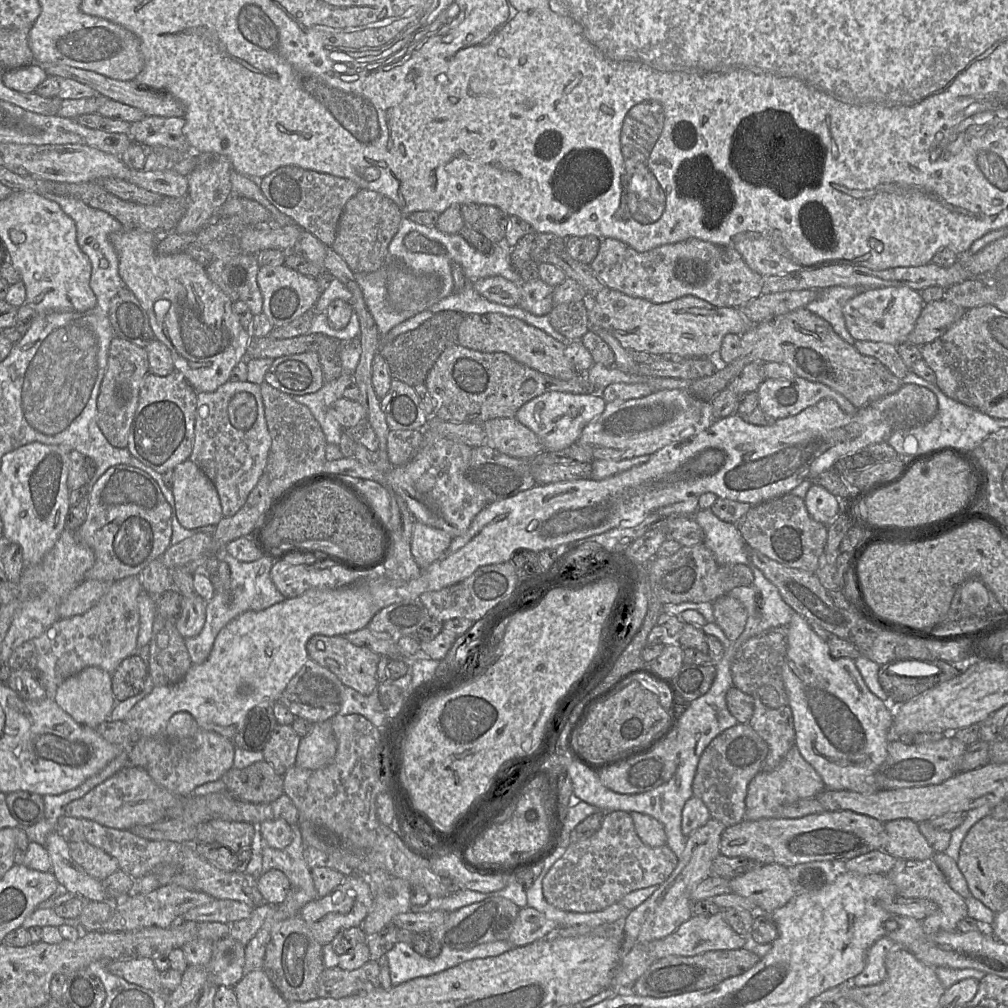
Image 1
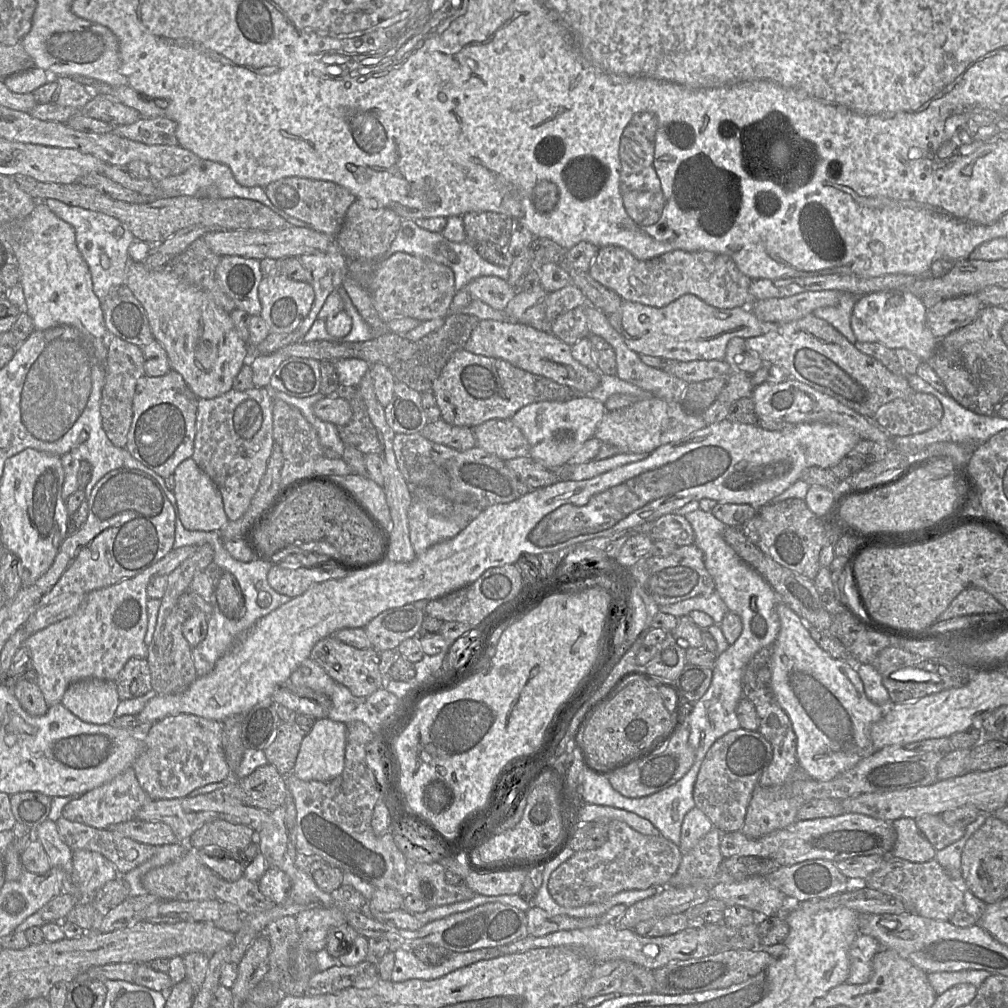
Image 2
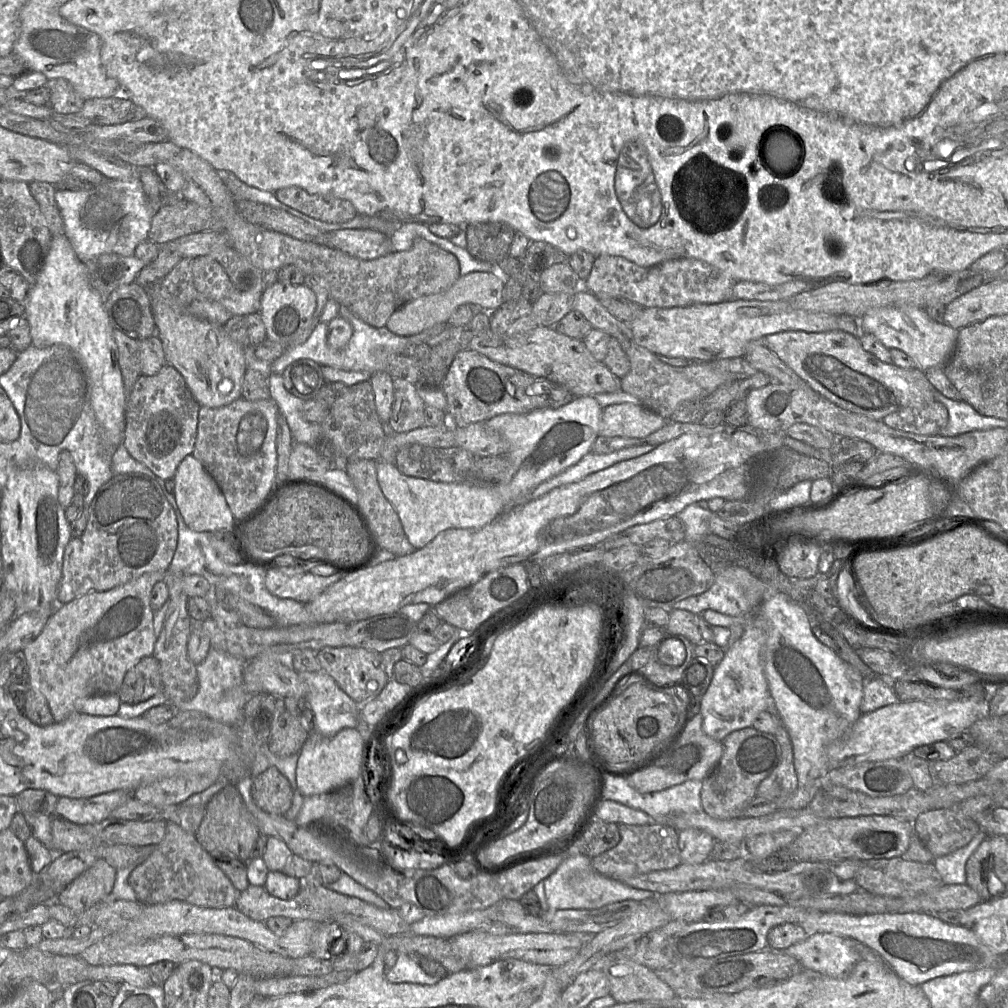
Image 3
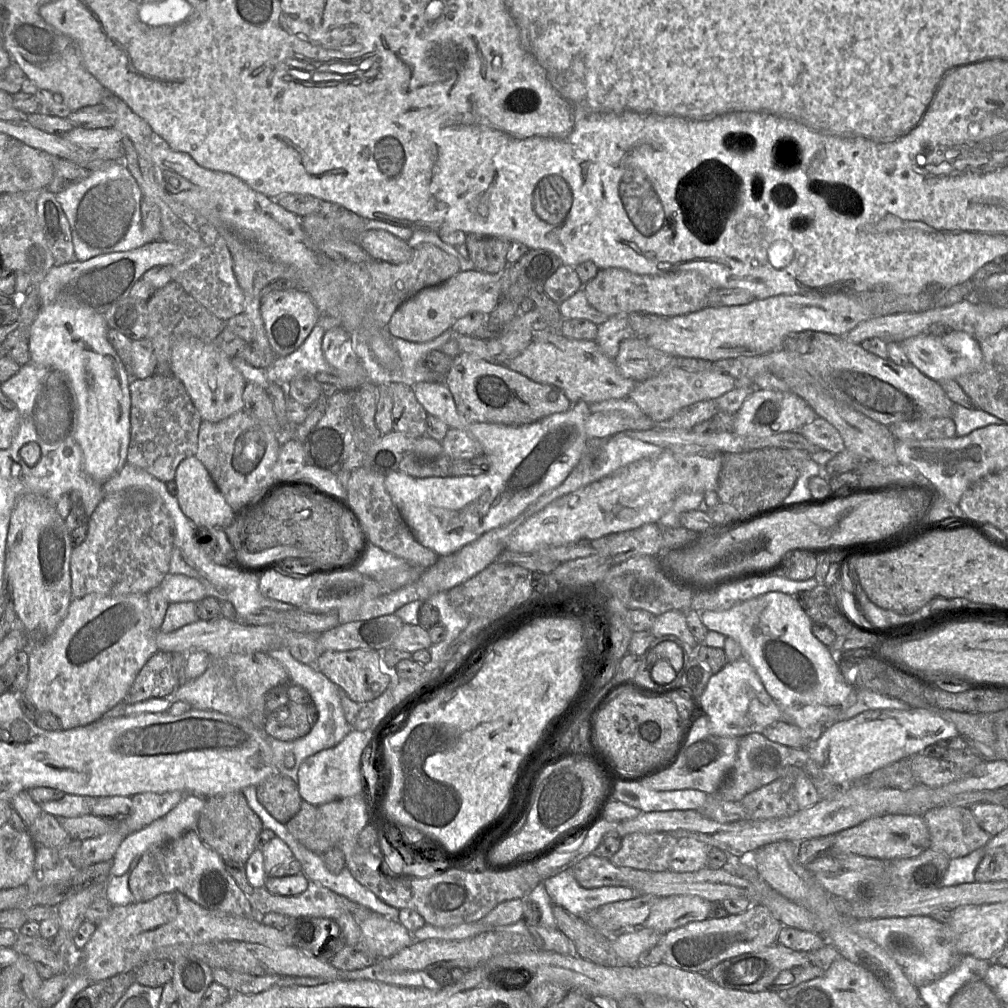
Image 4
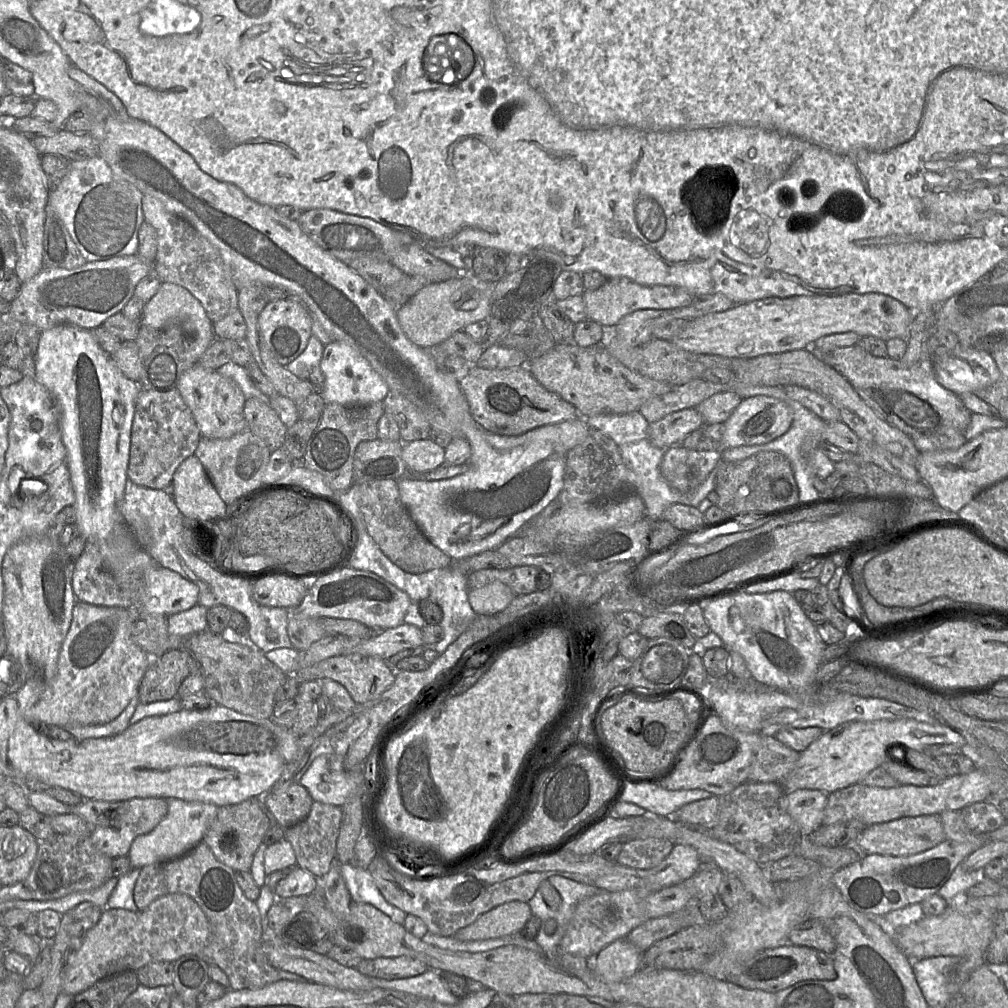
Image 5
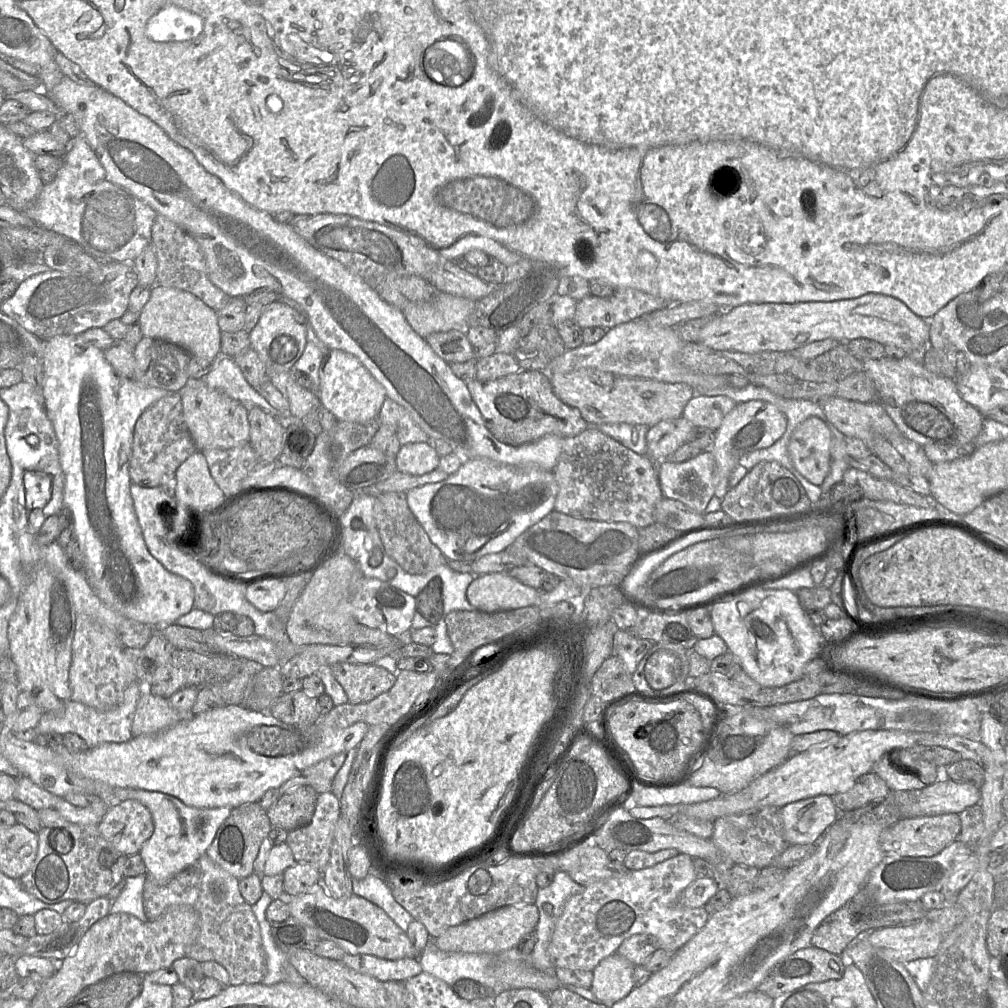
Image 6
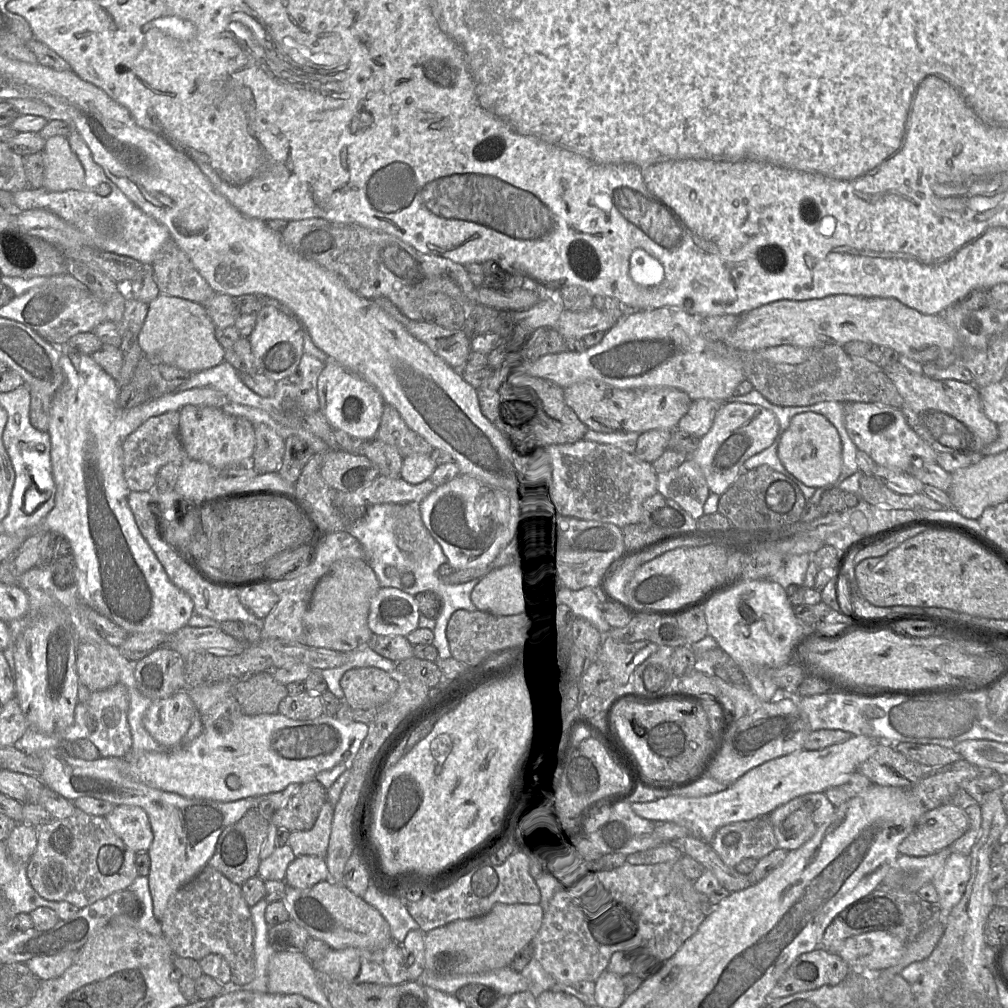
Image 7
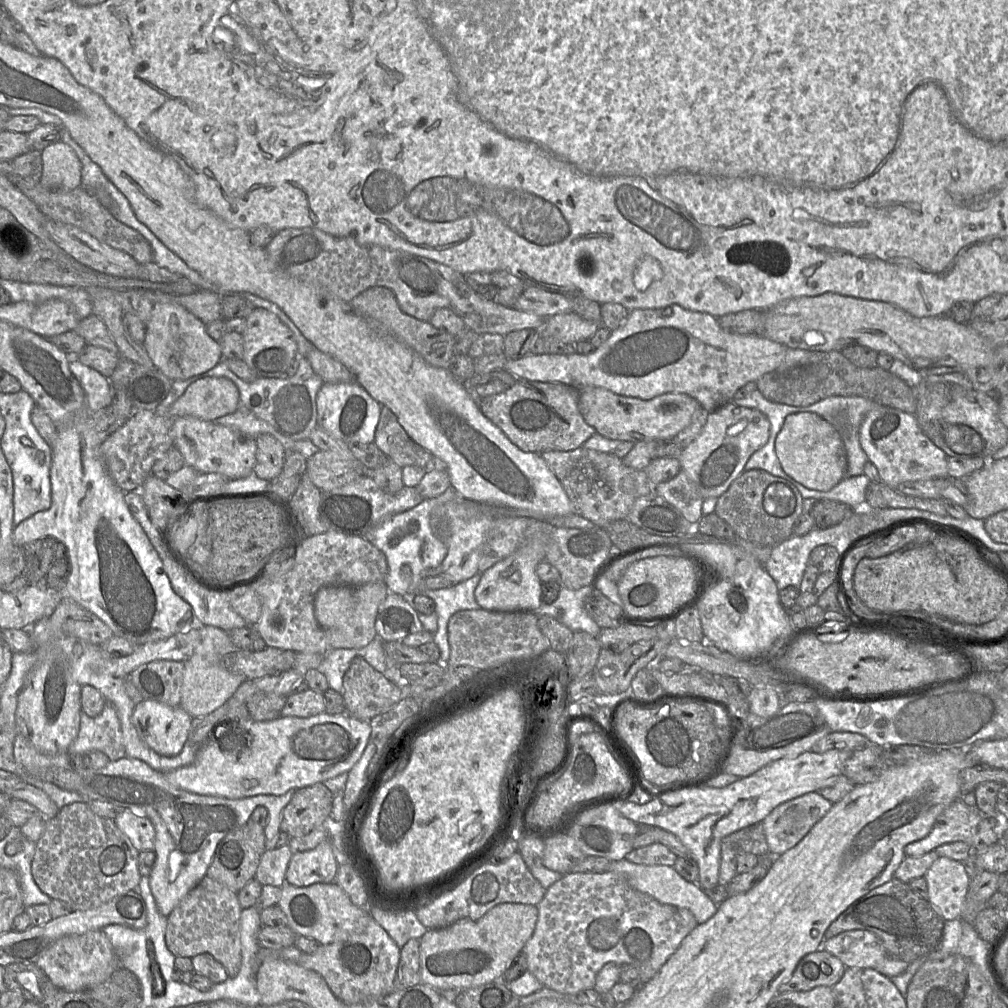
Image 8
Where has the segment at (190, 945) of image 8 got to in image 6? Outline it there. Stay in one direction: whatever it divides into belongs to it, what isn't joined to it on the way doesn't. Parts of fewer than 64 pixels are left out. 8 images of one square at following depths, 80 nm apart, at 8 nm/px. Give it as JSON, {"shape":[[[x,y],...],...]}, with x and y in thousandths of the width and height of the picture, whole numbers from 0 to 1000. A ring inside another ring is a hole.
{"shape":[[[205,846],[164,877],[145,869],[142,884],[143,905],[154,913],[168,900],[186,898],[197,908],[198,926],[185,949],[198,955],[213,953],[225,962],[228,978],[259,975],[265,964],[257,916],[250,898],[240,890],[237,873],[216,859]]]}

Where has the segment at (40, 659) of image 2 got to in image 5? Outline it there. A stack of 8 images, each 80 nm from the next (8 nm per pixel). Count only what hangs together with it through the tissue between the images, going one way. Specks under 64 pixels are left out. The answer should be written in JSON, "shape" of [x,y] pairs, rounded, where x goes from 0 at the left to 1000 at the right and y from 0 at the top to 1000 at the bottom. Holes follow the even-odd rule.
{"shape":[[[76,596],[68,626],[59,648],[57,667],[52,674],[31,669],[24,681],[16,687],[19,707],[32,718],[35,715],[58,720],[95,719],[113,714],[137,688],[139,677],[151,657],[130,632],[130,607],[119,602],[105,602]]]}

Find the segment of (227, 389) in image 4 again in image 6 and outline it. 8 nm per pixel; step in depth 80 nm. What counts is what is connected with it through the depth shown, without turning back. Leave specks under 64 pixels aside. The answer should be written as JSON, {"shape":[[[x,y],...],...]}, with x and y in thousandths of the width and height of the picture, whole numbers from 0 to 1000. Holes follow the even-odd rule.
{"shape":[[[188,375],[178,391],[182,413],[195,447],[228,445],[247,438],[246,407],[241,400],[206,384],[199,375]]]}

